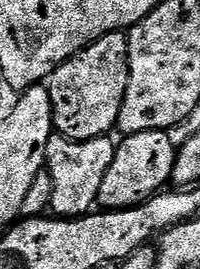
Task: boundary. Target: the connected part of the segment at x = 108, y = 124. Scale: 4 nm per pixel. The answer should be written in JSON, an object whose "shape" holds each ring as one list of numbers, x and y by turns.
{"shape":[[125,31,110,32,76,53,71,60,58,65,48,81,57,135,70,140,94,140,115,131,120,106,128,90,129,45]]}

